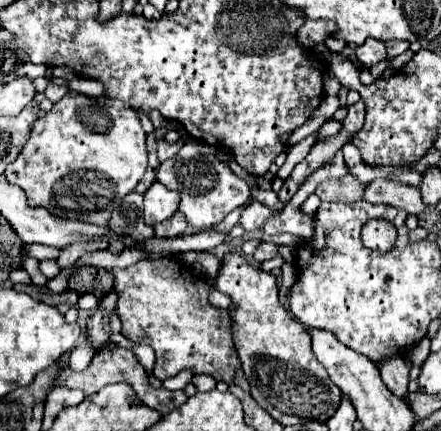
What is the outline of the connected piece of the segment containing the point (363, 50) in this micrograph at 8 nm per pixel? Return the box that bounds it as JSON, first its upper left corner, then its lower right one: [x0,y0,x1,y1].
[356,39,386,67]

